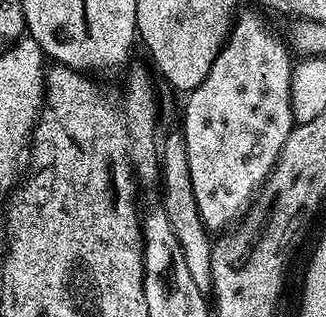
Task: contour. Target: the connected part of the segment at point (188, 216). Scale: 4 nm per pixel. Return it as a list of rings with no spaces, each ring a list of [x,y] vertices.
[[[176,130],[168,137],[163,137],[158,148],[158,169],[160,180],[164,183],[164,200],[162,206],[170,218],[170,226],[174,226],[174,234],[178,234],[178,246],[182,246],[182,258],[186,258],[186,267],[194,277],[198,290],[211,293],[212,290],[212,246],[213,239],[202,218],[198,214],[198,202],[194,202],[194,188],[190,186],[190,162],[186,158],[186,142],[183,131]]]

